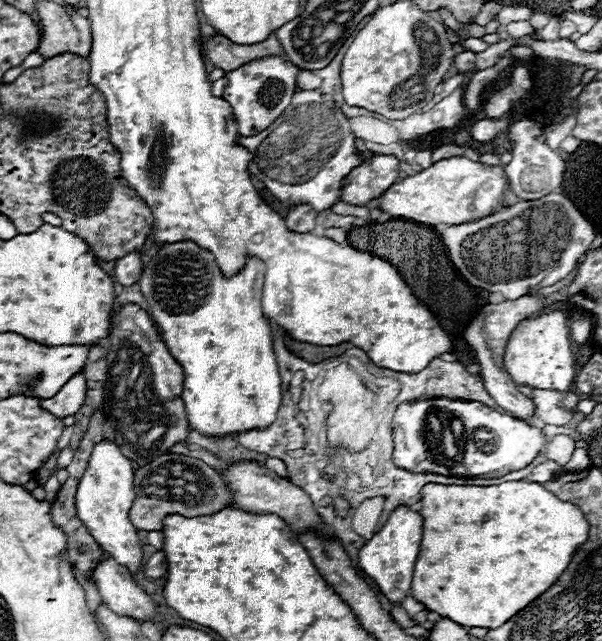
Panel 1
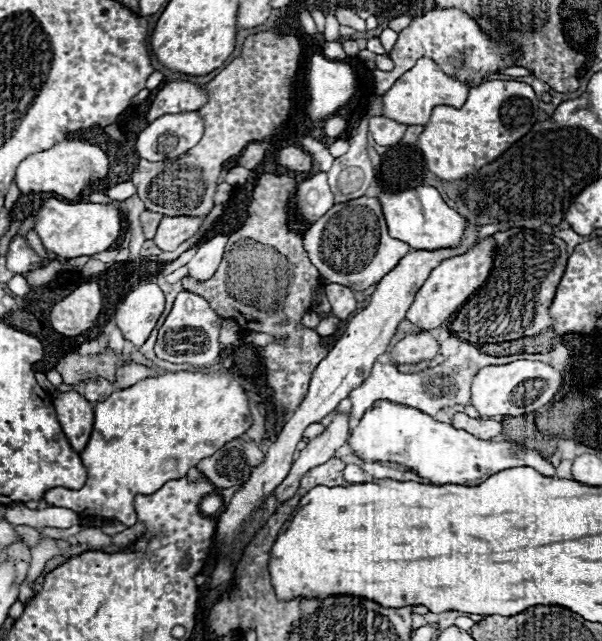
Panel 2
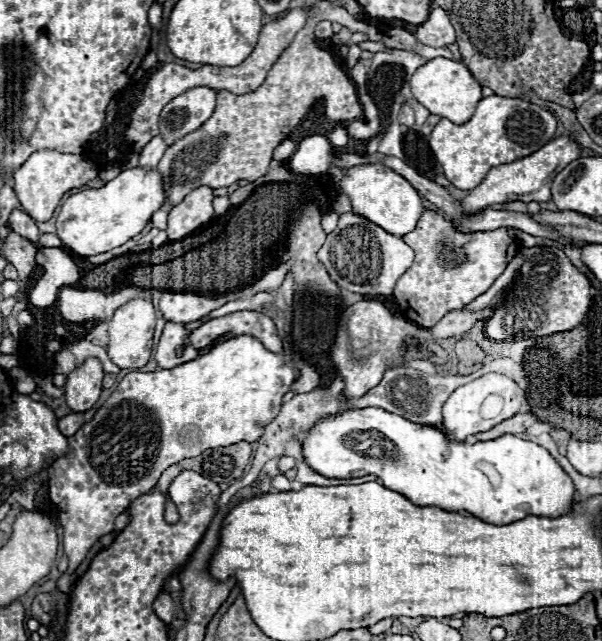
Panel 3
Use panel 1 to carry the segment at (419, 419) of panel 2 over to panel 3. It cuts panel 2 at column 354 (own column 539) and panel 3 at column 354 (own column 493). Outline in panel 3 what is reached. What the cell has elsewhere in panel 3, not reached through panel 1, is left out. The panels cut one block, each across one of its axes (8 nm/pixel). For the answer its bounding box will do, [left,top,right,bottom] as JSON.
[302,408,576,524]

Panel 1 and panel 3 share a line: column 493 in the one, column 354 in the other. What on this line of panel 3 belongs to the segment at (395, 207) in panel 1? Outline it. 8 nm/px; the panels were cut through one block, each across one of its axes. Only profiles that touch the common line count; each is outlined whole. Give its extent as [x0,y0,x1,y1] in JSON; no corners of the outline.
[338,164,424,236]

